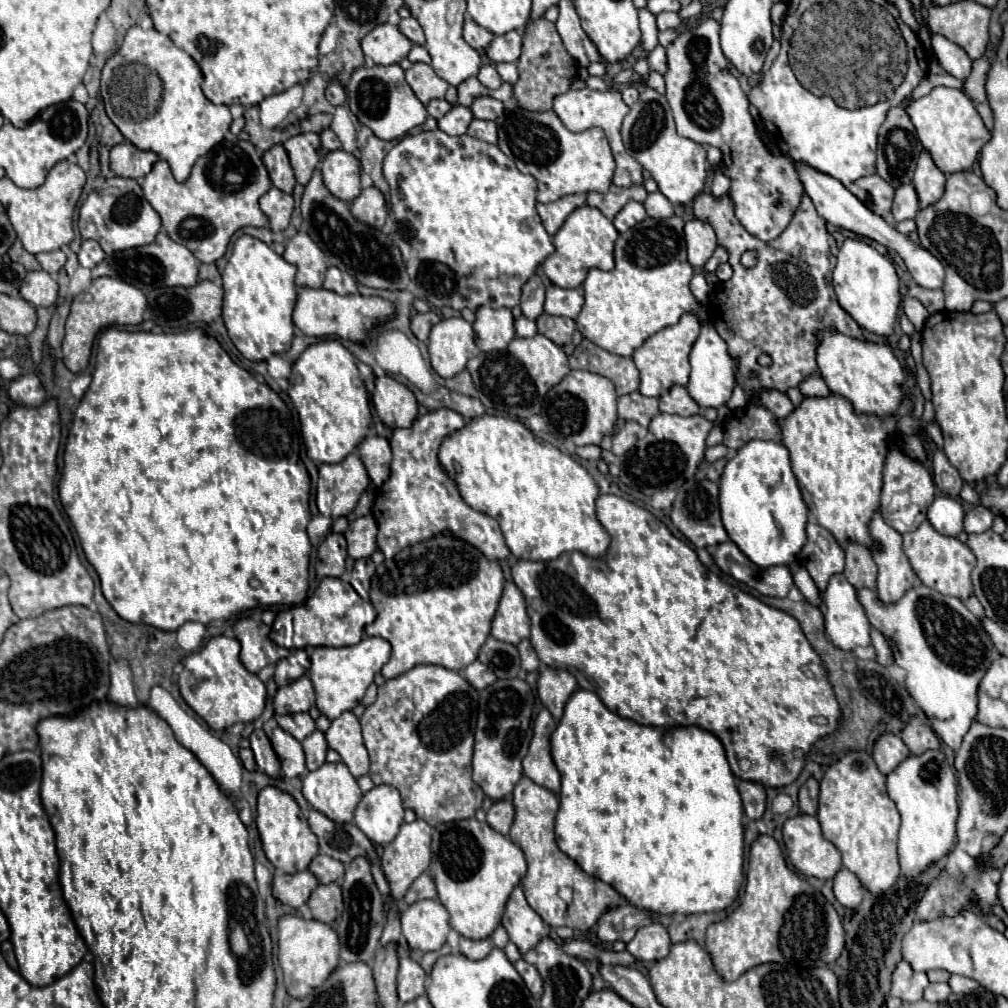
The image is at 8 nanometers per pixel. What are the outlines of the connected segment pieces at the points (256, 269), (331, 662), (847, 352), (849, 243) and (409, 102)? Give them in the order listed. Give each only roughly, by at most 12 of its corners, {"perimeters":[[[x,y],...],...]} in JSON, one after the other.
{"perimeters":[[[240,236],[222,318],[248,360],[292,346],[296,266]],[[390,642],[316,647],[308,676],[330,720],[354,710]],[[818,332],[818,366],[856,414],[894,416],[904,368],[886,344]],[[844,240],[838,304],[864,330],[894,332],[902,301],[888,258]],[[398,64],[358,68],[352,114],[380,140],[426,122]]]}

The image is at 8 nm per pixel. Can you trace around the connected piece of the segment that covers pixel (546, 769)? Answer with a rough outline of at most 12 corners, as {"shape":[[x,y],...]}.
{"shape":[[544,708],[534,722],[524,774],[560,792],[560,772],[550,756],[556,720]]}

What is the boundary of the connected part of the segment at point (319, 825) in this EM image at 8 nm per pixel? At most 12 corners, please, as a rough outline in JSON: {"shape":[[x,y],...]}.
{"shape":[[310,810],[308,824],[322,854],[350,864],[378,860],[356,824],[332,822]]}

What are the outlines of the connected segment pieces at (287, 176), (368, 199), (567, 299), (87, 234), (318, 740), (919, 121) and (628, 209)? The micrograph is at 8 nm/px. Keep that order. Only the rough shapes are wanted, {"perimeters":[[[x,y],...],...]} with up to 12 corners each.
{"perimeters":[[[276,144],[262,156],[270,180],[290,194],[296,178],[288,152]],[[374,186],[364,188],[350,208],[374,228],[388,216],[384,194]],[[550,286],[544,312],[576,318],[584,304],[582,288]],[[108,178],[78,216],[106,254],[154,242],[162,220],[132,178]],[[320,730],[310,734],[302,748],[306,768],[316,770],[326,762],[328,744]],[[962,90],[910,104],[922,146],[944,174],[970,170],[990,140]],[[628,202],[614,218],[618,232],[626,232],[646,218],[640,202]]]}

